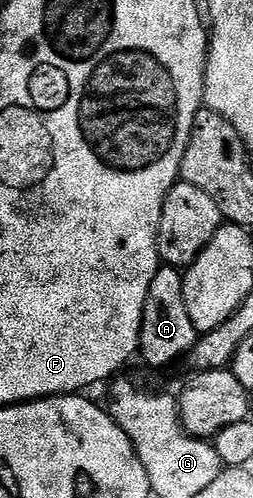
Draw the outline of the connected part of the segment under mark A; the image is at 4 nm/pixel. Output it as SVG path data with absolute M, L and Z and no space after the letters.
M162 265L155 272L155 280L151 280L143 308L140 361L145 361L149 366L169 366L180 358L182 361L193 349L198 337L195 324L191 324L191 316L187 316L187 300L183 300L182 271L175 266Z

